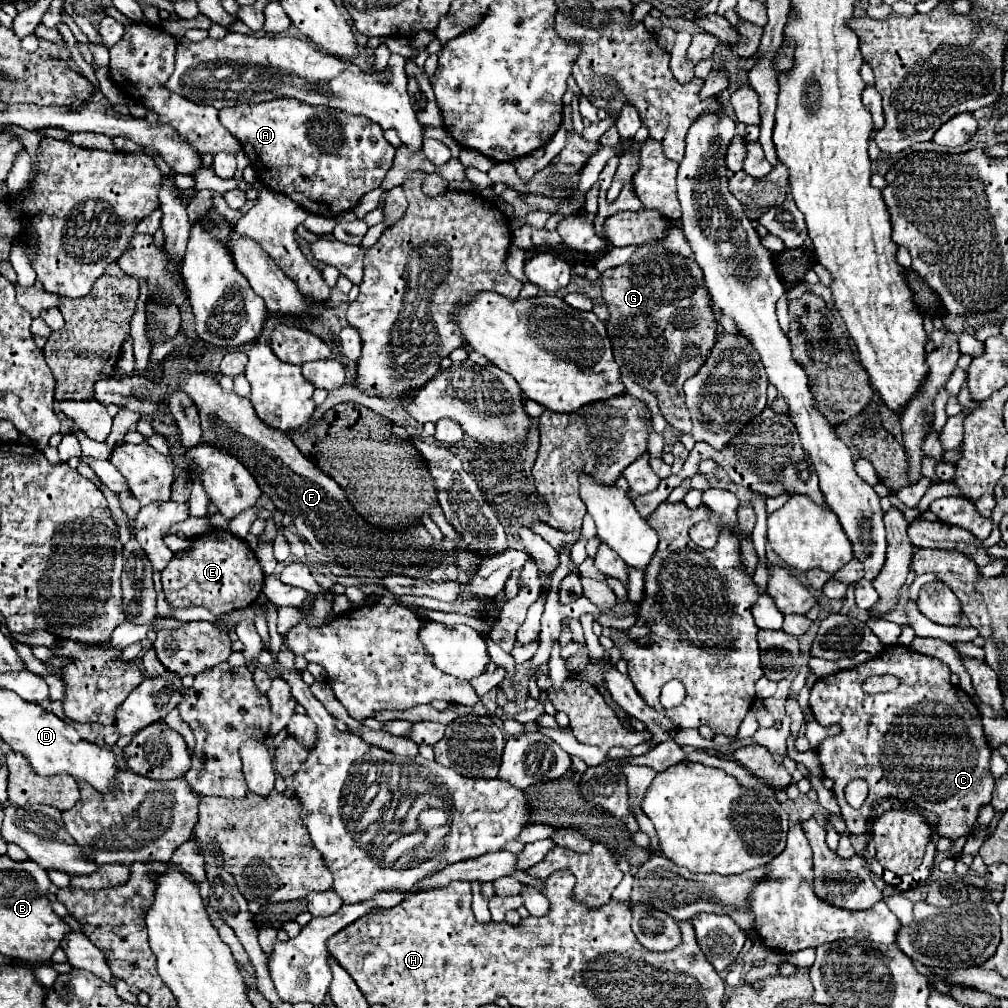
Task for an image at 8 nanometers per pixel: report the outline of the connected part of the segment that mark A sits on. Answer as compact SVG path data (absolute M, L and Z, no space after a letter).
M276 98L270 102L242 104L220 110L220 122L244 144L242 148L250 158L250 164L256 168L260 182L274 192L290 196L302 208L324 216L336 216L354 208L366 192L378 188L390 170L396 152L396 148L384 138L382 128L366 120L366 116L352 116L336 108L302 104L294 98Z

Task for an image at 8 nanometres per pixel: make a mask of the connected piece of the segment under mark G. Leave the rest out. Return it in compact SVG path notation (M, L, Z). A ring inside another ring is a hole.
M640 246L632 258L616 268L608 268L602 274L602 296L610 310L608 336L614 348L614 360L622 374L628 374L642 388L652 392L660 404L666 422L680 430L690 432L692 420L684 404L684 382L692 378L706 362L710 350L716 344L716 324L710 312L710 296L702 280L702 270L694 260L682 260L662 248Z

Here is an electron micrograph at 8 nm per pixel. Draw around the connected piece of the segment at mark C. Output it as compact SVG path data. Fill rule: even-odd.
M894 646L852 670L820 678L812 686L810 710L818 724L840 726L840 734L824 738L816 752L824 776L834 780L832 792L852 834L864 834L872 804L892 796L938 814L936 832L958 840L970 832L980 806L990 802L996 784L990 776L992 748L984 736L978 708L968 694L950 684L950 676L952 672L942 660ZM882 674L894 674L900 678L900 686L894 692L866 694L862 684L870 676ZM856 778L868 782L868 798L862 808L852 808L844 798L846 784Z

